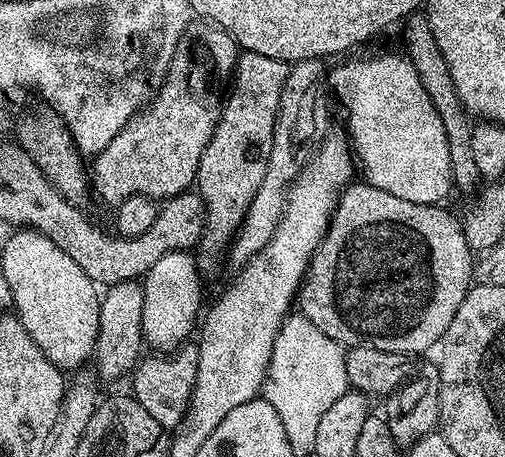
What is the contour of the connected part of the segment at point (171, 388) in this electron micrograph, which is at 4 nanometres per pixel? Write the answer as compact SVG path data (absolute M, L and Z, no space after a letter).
M181 345L171 353L152 353L141 358L131 372L132 388L130 394L133 399L166 429L175 429L183 421L187 413L191 391L194 389L195 377L198 370L198 346Z

